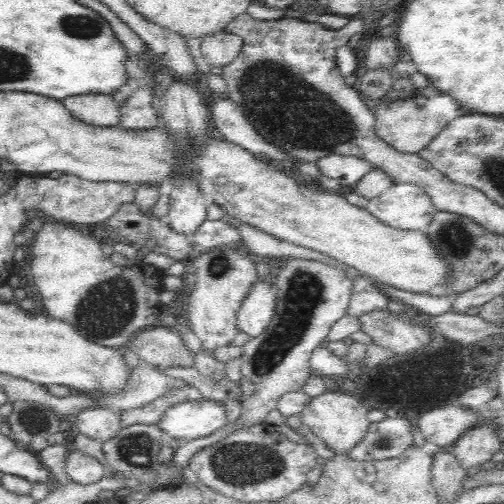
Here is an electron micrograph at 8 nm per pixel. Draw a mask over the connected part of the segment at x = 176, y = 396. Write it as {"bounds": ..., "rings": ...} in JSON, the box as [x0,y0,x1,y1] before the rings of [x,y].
{"bounds":[121,384,203,425],"rings":[[[187,384],[183,390],[173,388],[166,395],[162,396],[162,398],[154,400],[152,404],[148,404],[148,406],[144,406],[144,408],[140,408],[140,410],[124,412],[124,416],[121,418],[122,425],[156,425],[170,406],[178,402],[198,402],[200,400],[203,400],[202,394],[193,386]]]}

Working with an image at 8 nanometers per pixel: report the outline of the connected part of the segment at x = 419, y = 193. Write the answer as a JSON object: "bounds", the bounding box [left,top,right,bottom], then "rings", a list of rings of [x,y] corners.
{"bounds":[362,183,436,233],"rings":[[[410,183],[390,185],[378,197],[368,199],[362,208],[384,225],[423,233],[436,212],[423,188]]]}

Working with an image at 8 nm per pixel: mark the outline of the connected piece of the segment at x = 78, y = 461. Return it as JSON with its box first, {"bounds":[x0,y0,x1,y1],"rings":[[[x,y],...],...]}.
{"bounds":[64,448,103,486],"rings":[[[71,448],[64,465],[64,474],[69,482],[86,486],[97,483],[103,477],[103,467],[98,460],[85,456]]]}

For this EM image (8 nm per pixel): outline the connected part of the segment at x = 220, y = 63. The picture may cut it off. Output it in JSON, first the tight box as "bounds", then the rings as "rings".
{"bounds":[202,30,244,68],"rings":[[[224,30],[204,37],[202,54],[211,68],[224,67],[232,64],[240,56],[242,48],[244,48],[243,38]]]}

